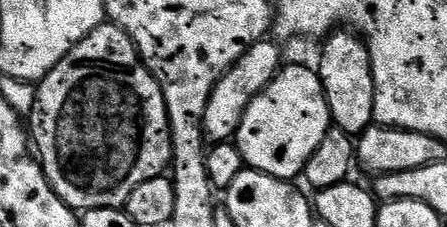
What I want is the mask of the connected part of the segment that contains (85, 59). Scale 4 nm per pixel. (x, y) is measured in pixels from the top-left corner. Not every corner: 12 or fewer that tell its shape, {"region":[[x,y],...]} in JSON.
{"region":[[118,25],[28,116],[71,209],[121,209],[171,168],[162,88]]}

